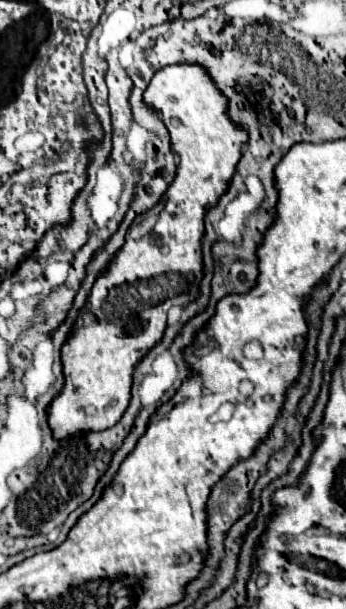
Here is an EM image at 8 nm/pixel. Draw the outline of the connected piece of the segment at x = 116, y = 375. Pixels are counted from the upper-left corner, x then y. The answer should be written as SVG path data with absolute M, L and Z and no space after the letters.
M174 64L158 70L144 90L142 100L148 108L160 112L160 118L170 134L170 150L178 154L180 162L176 166L176 176L168 190L162 194L160 202L148 212L142 212L134 218L130 230L126 232L124 246L114 254L108 270L104 270L96 278L86 306L80 310L68 340L60 348L64 386L46 408L48 426L54 440L64 440L78 432L106 430L116 424L124 414L130 402L132 370L142 360L142 356L156 342L160 342L166 326L168 308L188 304L198 294L198 284L202 276L200 238L204 234L204 212L208 206L214 206L218 198L226 192L226 186L240 160L242 146L248 140L246 132L242 128L236 128L232 120L228 120L228 100L224 100L224 96L216 92L216 86L212 84L212 80L208 80L204 68L196 64Z

